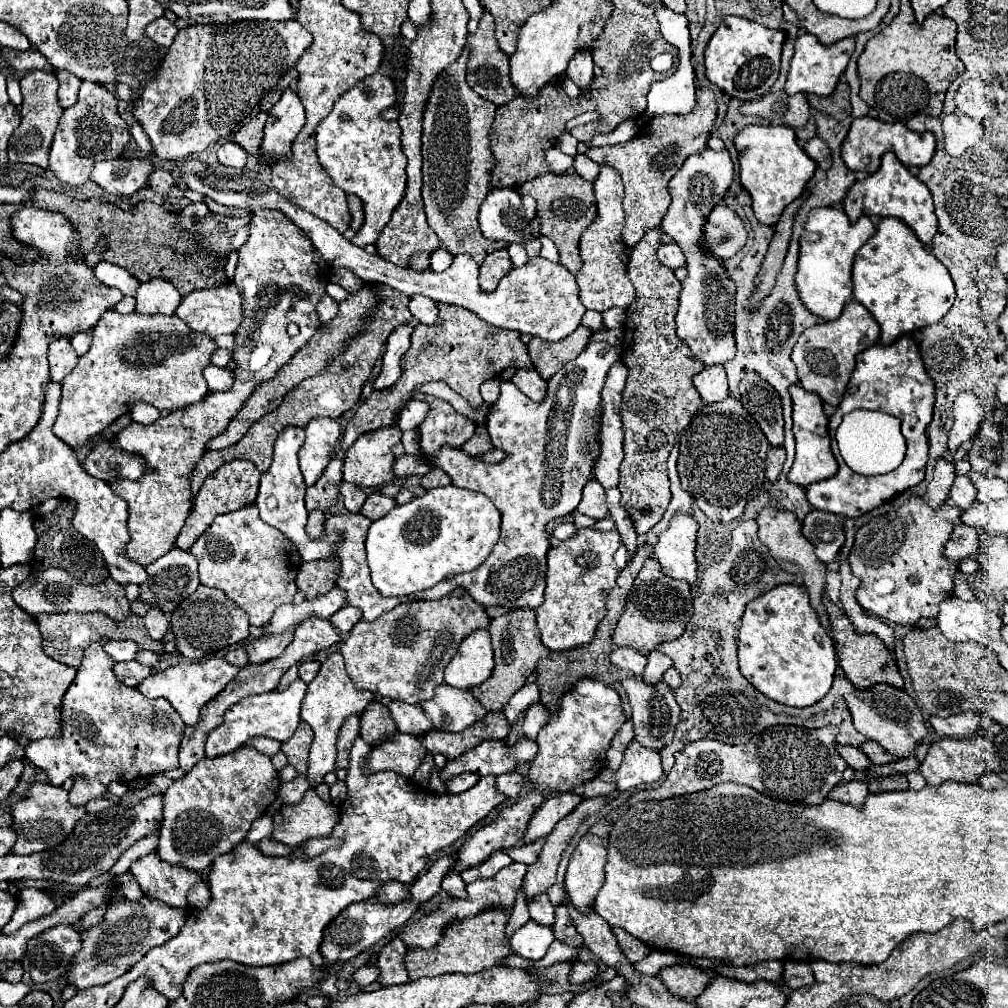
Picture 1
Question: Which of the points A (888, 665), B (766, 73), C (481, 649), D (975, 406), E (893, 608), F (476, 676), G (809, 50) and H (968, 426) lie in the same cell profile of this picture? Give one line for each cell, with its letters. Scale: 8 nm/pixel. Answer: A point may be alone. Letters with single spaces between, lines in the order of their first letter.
A
B
C F
D H
E
G

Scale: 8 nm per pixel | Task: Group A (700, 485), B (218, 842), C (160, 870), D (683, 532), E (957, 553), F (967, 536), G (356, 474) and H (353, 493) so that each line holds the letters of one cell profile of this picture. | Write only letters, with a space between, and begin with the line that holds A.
A
B
C
D
E F
G
H

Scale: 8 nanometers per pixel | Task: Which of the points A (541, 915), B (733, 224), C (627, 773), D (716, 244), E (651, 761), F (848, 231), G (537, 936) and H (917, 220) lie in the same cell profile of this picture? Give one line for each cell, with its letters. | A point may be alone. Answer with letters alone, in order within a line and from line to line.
A
B D
C E
F
G
H

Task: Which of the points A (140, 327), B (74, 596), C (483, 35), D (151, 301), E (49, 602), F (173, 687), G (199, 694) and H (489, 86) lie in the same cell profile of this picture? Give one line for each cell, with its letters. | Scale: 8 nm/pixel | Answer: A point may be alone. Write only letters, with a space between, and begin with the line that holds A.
A
B E
C H
D
F G

